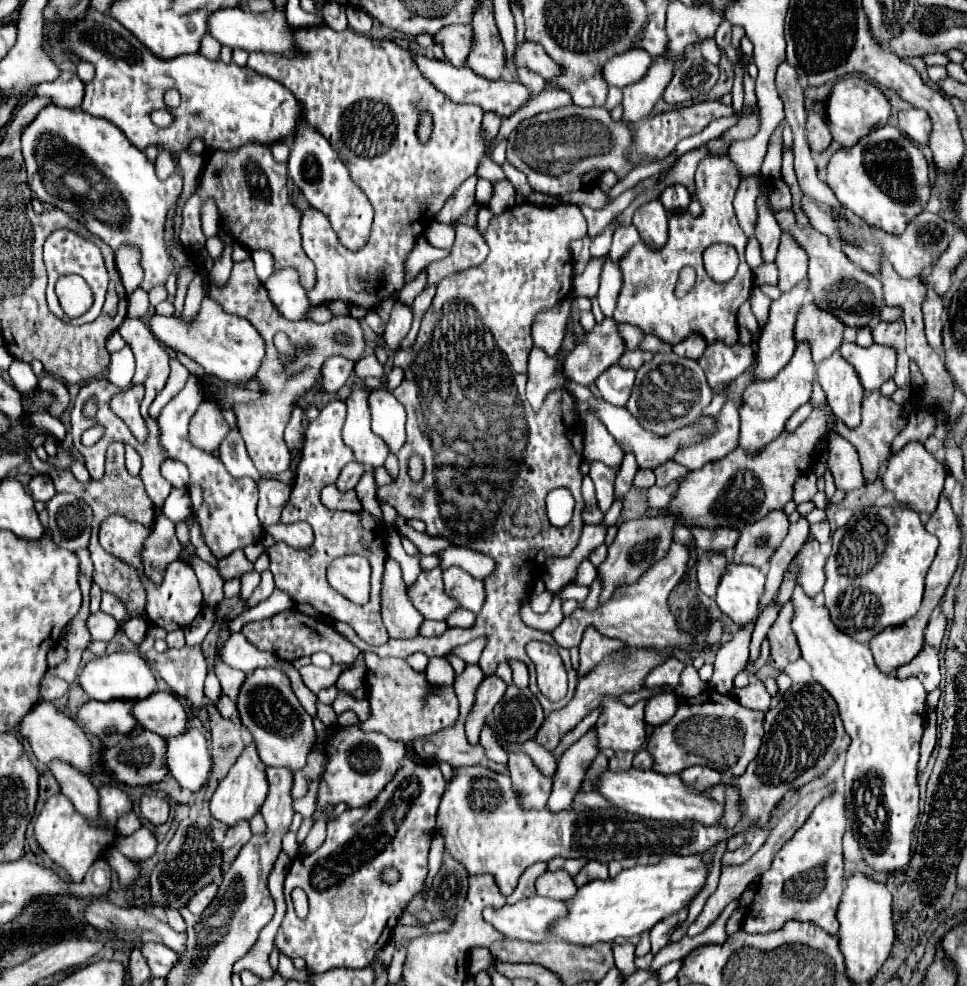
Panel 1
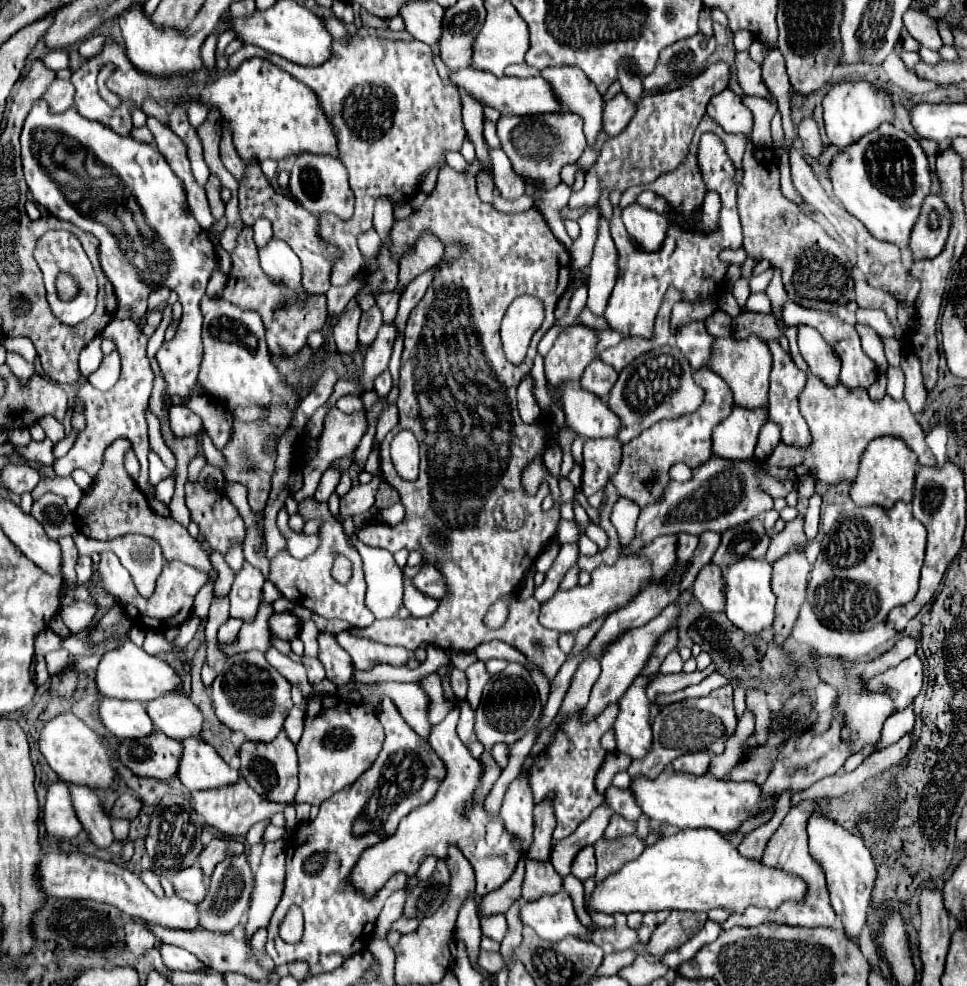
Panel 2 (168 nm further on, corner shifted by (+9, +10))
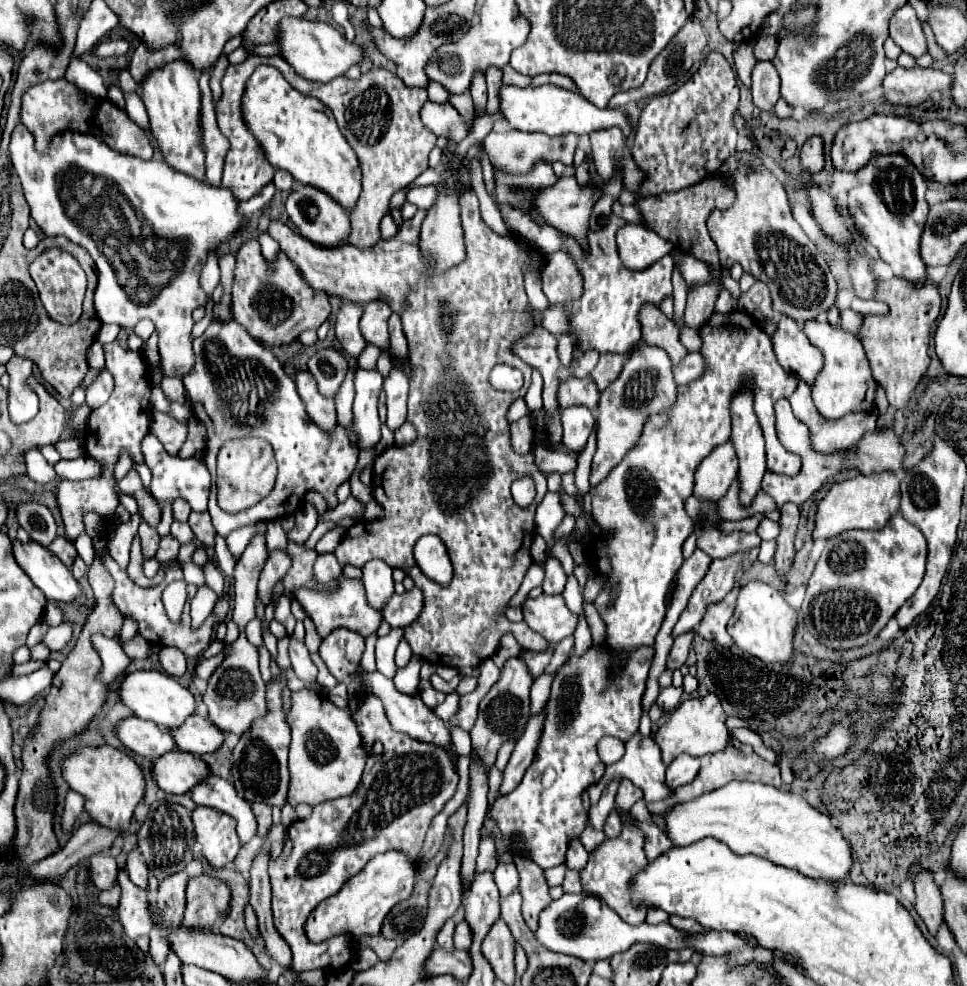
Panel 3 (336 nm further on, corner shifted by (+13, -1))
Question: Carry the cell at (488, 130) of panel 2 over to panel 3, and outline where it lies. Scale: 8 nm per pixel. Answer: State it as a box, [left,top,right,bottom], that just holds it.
[470,74,486,116]

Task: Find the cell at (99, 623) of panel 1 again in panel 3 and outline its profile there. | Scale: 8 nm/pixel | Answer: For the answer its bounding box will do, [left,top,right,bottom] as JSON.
[42,624,72,652]

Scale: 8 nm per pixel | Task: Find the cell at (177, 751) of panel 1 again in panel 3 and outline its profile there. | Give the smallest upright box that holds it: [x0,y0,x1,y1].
[192,774,258,844]

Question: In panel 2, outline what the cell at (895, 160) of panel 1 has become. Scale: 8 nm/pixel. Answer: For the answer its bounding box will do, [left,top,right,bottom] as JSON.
[830,123,930,249]

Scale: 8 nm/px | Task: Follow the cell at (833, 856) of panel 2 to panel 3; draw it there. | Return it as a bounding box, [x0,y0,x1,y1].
[666,782,852,880]

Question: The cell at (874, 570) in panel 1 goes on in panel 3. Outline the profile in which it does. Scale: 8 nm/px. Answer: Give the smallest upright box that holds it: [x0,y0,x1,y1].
[800,514,926,648]

